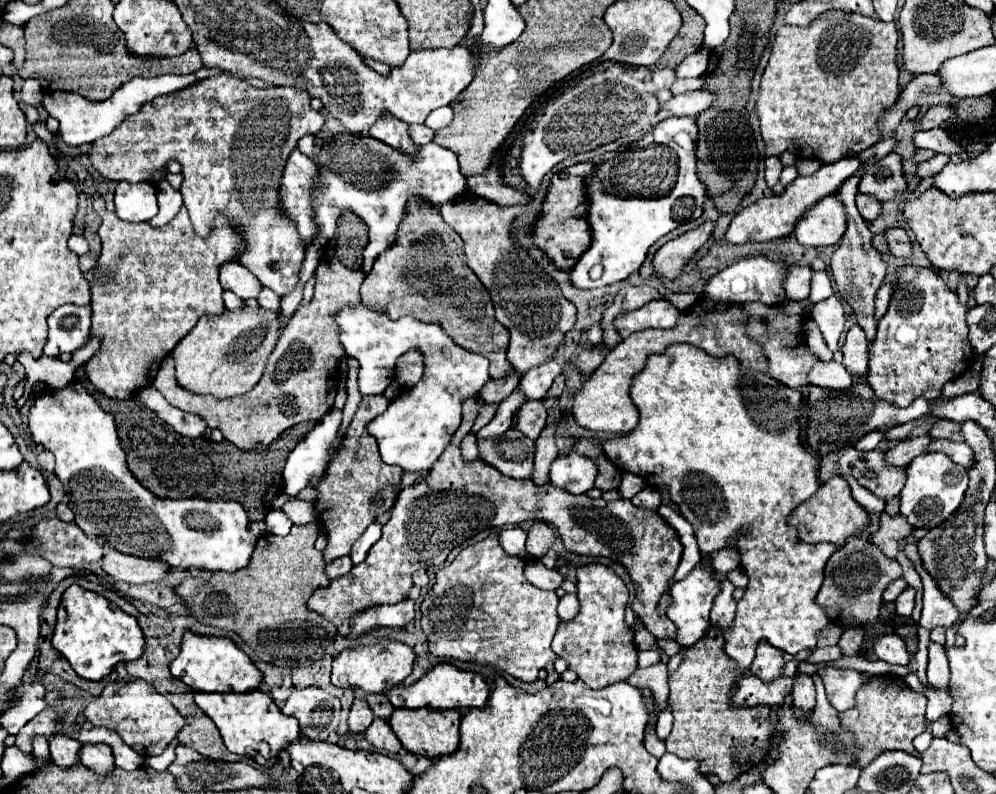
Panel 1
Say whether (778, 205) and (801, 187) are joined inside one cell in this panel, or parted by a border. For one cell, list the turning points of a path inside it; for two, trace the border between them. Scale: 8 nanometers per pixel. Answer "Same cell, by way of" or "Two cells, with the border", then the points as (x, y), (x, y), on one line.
Same cell, by way of (793, 203)

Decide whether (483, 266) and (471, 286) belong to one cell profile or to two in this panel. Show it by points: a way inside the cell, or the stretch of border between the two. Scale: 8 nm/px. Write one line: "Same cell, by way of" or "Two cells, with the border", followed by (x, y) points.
Two cells, with the border (439, 207), (444, 222), (449, 224), (463, 240), (463, 249), (468, 266), (490, 293), (490, 298), (495, 308), (496, 320), (510, 331), (508, 357)

